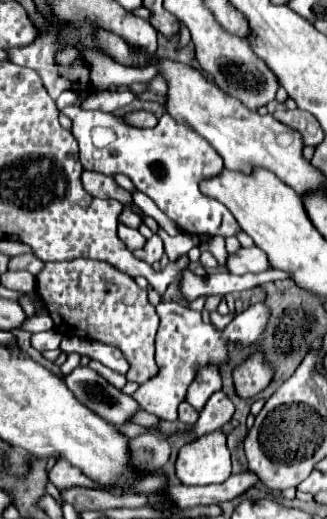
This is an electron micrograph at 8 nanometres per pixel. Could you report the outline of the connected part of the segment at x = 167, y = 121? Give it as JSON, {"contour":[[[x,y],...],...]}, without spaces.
{"contour":[[[130,90],[89,94],[80,106],[66,106],[61,110],[72,120],[72,134],[80,144],[80,162],[84,170],[96,170],[104,174],[126,174],[134,186],[150,196],[156,206],[180,228],[180,232],[190,236],[208,238],[228,238],[235,236],[241,228],[232,213],[219,201],[200,192],[202,180],[220,176],[224,170],[220,154],[194,130],[178,124],[170,114],[164,114],[152,130],[140,130],[128,126],[114,114],[113,107],[124,107],[137,97],[143,101],[154,101],[164,108],[166,95],[153,92],[134,93]]]}

